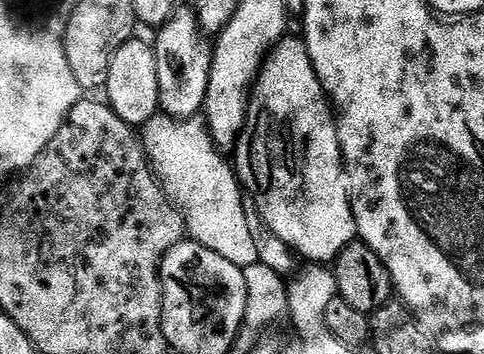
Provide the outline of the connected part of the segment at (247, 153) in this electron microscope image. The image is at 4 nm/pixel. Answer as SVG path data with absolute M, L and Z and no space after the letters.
M284 36L266 55L251 87L247 118L233 145L233 168L245 193L256 201L257 211L278 239L311 263L331 263L349 242L356 240L355 216L347 198L343 152L339 146L339 126L327 93L317 79L309 59L307 42L298 36Z

